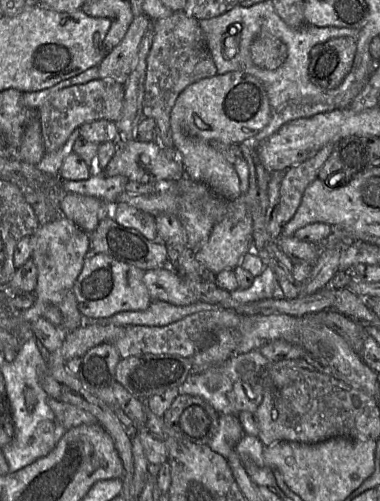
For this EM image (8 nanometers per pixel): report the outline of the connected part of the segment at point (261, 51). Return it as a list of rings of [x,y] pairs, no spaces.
[[[258,35],[250,46],[253,64],[260,69],[274,70],[287,58],[287,47],[272,35]]]

